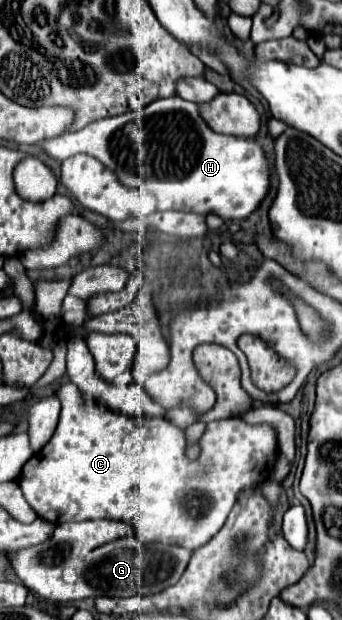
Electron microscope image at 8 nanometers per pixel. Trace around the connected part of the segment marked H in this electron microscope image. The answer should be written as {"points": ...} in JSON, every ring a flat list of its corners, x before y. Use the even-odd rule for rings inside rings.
{"points":[[181,97,157,99,141,111,93,121,79,131,69,131,61,137,45,141,43,149,55,159,67,159,77,153,93,155,103,165,113,169,123,185,145,187,149,193,153,193,157,197,159,211,175,209,203,215,215,213,223,219,245,219,261,207,263,199,271,189,271,167,263,147,247,137,223,135,213,131,201,117,199,105]]}

